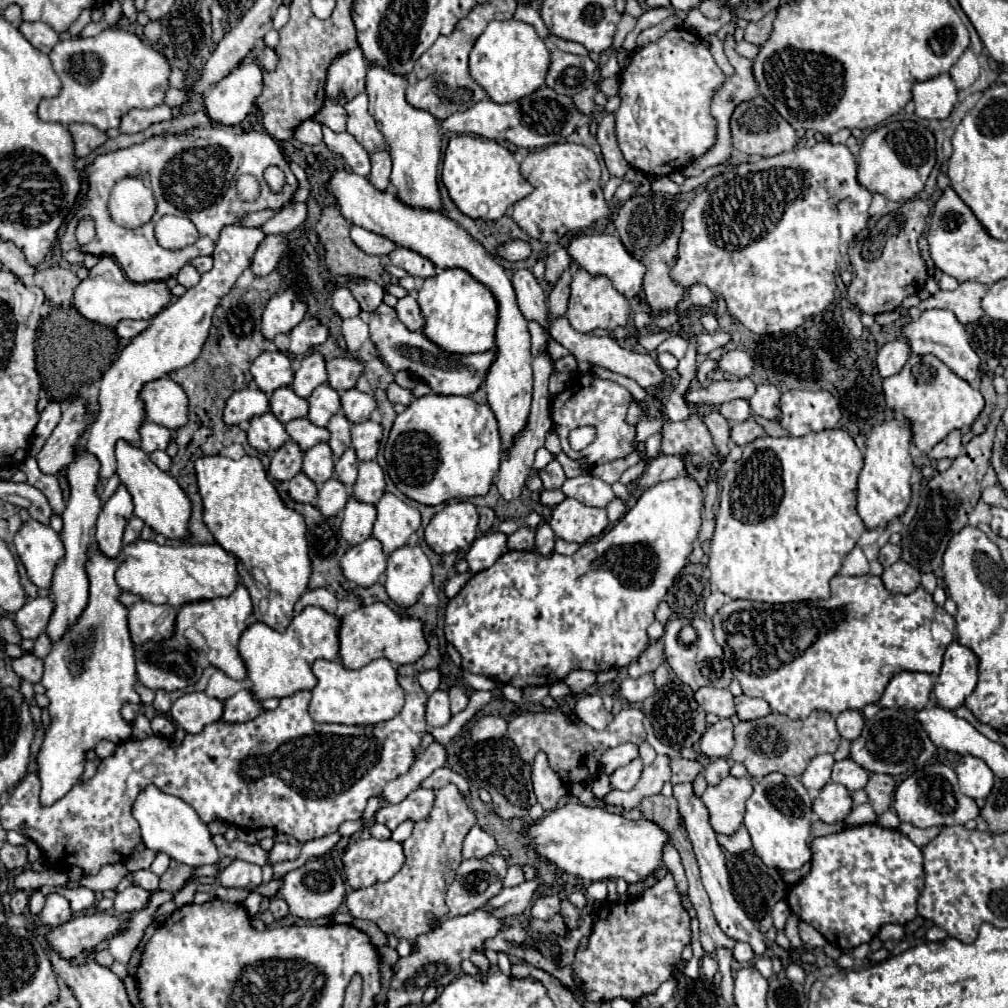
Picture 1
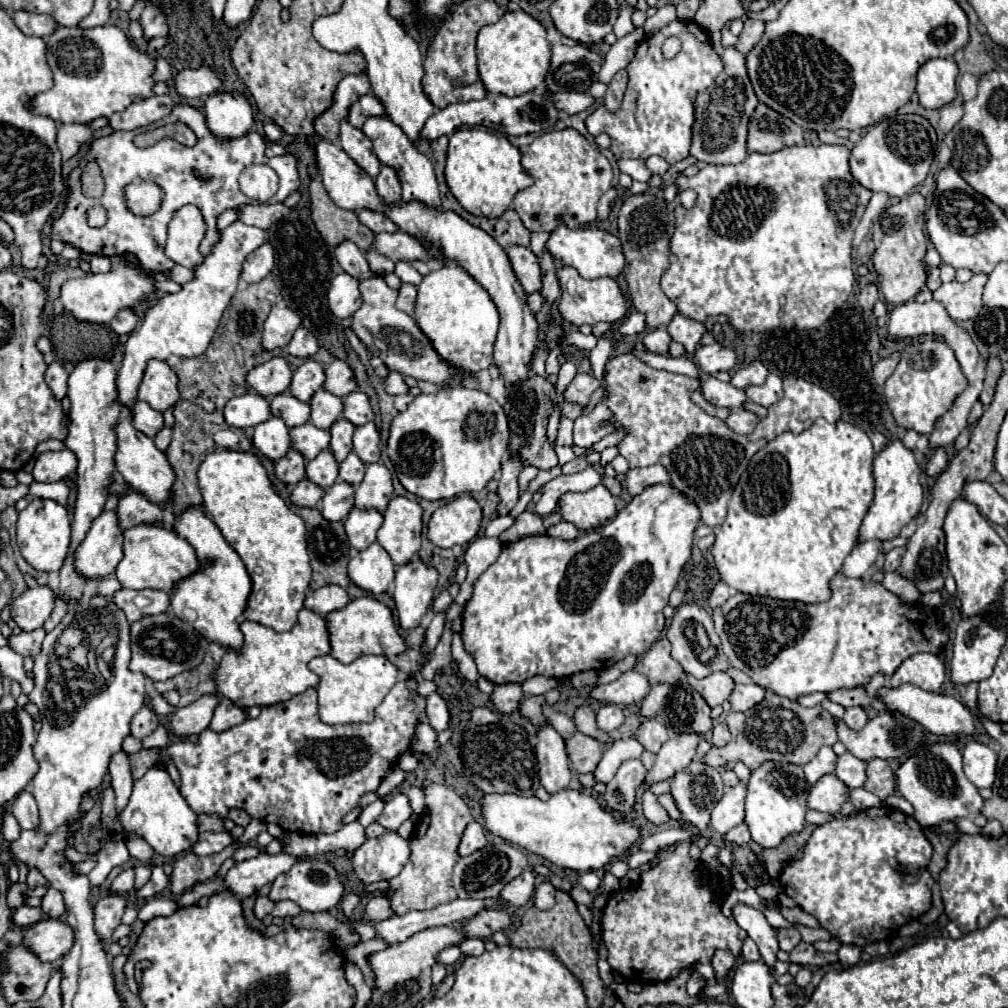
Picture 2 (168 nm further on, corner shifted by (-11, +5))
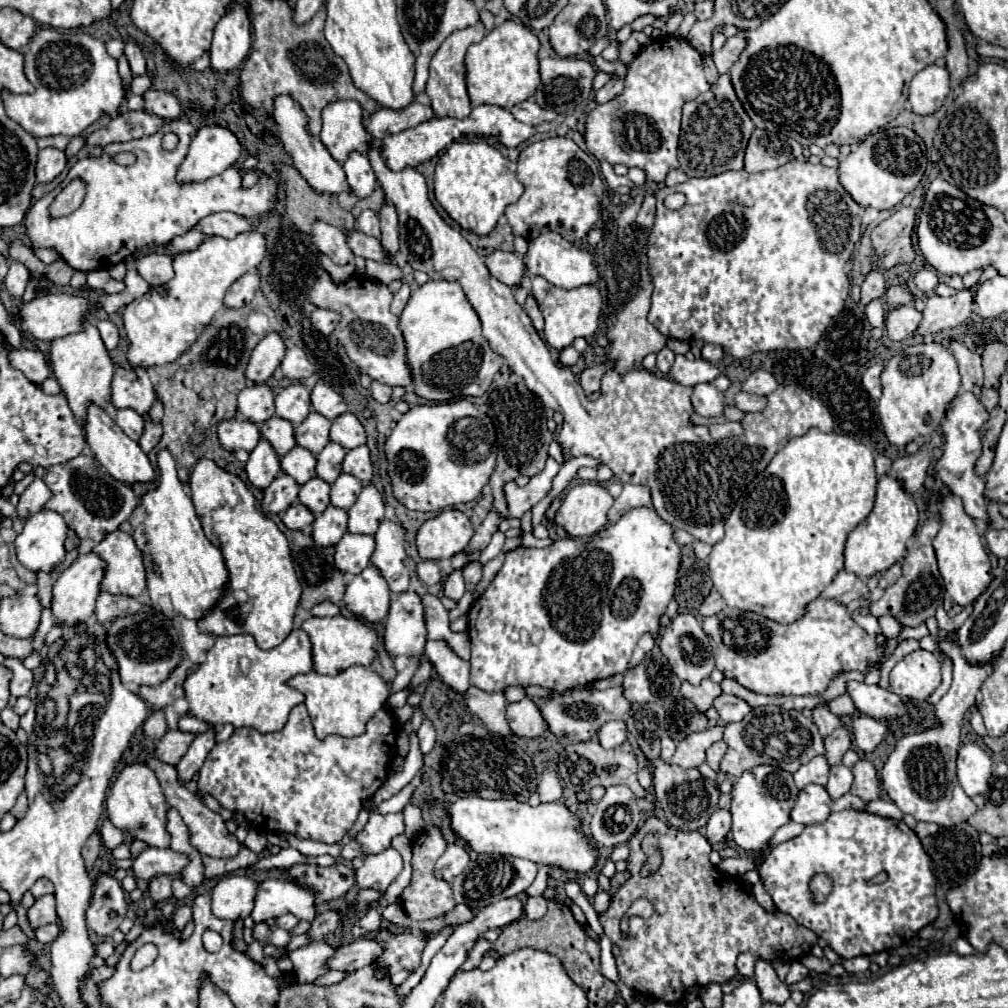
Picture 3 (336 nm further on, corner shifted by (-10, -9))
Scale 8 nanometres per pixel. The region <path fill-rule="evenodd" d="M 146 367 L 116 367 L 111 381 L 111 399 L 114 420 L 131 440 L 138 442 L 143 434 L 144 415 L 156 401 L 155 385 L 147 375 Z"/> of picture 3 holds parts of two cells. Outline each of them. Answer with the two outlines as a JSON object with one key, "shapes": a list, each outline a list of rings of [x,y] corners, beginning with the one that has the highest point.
{"shapes":[[[[116,367],[111,381],[111,408],[135,410],[147,415],[156,401],[155,385],[147,375],[146,367]]],[[[128,408],[113,410],[113,415],[117,426],[123,430],[124,434],[138,442],[140,434],[143,434],[144,416]]]]}

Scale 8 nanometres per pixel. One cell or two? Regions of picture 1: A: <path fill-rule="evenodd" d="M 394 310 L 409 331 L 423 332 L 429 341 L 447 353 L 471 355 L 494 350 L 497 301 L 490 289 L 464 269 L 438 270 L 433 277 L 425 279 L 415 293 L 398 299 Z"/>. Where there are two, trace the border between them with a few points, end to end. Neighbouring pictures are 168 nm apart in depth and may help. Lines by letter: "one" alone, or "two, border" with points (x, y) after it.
A: two, border (415, 293), (416, 303), (420, 309), (420, 314), (424, 318), (423, 331)

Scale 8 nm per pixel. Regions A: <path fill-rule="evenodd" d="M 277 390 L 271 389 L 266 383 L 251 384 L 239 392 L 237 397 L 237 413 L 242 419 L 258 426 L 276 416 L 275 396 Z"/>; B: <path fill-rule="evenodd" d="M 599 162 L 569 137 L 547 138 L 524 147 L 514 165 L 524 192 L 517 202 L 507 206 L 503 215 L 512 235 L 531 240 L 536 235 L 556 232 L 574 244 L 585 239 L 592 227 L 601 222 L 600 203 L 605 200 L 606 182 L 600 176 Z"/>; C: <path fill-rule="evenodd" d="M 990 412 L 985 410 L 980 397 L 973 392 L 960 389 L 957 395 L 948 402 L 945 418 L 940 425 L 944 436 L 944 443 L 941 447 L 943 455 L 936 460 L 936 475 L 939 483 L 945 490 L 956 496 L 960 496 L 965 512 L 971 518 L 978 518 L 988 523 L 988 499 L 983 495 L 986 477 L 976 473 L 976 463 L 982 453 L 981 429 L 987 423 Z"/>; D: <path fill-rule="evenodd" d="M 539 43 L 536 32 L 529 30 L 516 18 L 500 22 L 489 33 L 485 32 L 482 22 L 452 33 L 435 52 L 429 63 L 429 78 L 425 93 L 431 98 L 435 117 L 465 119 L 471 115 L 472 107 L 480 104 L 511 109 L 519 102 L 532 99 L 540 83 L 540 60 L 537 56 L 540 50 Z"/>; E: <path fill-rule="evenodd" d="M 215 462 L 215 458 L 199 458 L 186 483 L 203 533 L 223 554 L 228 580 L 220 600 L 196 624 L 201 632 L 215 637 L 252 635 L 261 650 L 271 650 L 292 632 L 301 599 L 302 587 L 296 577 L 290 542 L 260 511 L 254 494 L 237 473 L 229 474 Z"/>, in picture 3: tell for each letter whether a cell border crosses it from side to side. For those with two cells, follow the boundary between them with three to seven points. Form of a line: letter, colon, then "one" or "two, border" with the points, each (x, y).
A: one
B: one
C: one
D: two, border (486, 33), (479, 41), (473, 43), (464, 55), (464, 84), (468, 100), (472, 106)
E: one

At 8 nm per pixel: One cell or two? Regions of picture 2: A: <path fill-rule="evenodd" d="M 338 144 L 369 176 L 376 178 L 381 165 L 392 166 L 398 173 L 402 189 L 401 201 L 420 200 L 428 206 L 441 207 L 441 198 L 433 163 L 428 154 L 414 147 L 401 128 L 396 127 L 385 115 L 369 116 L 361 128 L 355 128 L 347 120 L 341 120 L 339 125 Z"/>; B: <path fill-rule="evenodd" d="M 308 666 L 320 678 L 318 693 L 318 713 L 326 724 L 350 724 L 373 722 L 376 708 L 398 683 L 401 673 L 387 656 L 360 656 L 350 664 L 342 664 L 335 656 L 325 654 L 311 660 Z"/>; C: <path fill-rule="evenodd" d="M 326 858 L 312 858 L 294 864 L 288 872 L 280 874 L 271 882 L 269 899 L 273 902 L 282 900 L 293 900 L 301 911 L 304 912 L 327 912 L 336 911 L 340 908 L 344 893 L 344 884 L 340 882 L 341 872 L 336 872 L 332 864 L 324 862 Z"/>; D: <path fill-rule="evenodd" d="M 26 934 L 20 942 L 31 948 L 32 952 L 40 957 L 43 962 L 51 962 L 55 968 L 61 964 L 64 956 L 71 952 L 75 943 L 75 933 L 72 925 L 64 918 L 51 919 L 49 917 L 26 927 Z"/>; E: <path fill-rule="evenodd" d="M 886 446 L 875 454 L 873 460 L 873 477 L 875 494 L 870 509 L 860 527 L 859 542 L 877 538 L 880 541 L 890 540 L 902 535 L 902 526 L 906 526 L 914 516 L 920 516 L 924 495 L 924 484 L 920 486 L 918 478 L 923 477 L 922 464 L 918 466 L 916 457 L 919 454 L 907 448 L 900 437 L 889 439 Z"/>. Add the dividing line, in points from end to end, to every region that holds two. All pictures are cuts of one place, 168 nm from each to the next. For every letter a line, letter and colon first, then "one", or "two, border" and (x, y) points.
A: two, border (362, 129), (361, 131), (371, 141), (373, 151), (381, 164)
B: one
C: one
D: one
E: one

